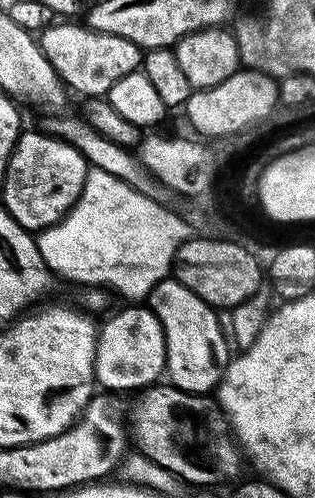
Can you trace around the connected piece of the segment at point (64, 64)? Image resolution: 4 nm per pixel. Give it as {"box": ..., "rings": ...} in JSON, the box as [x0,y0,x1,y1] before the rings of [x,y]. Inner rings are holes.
{"box":[40,24,144,98],"rings":[[[51,24],[41,31],[40,45],[44,56],[52,64],[58,77],[71,91],[86,98],[101,98],[109,95],[116,80],[135,73],[144,61],[142,47],[124,40],[124,36],[112,36],[99,30],[92,30],[85,24]],[[74,89],[74,90],[73,90]]]}

